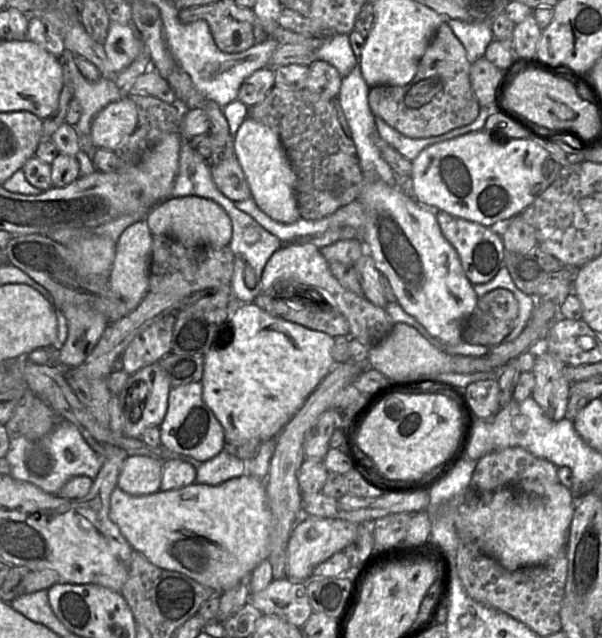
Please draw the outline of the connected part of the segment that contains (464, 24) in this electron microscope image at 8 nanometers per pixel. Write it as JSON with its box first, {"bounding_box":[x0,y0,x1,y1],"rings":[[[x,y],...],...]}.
{"bounding_box":[445,19,494,64],"rings":[[[446,19],[445,23],[464,46],[470,64],[484,57],[487,46],[494,39],[491,22]]]}

